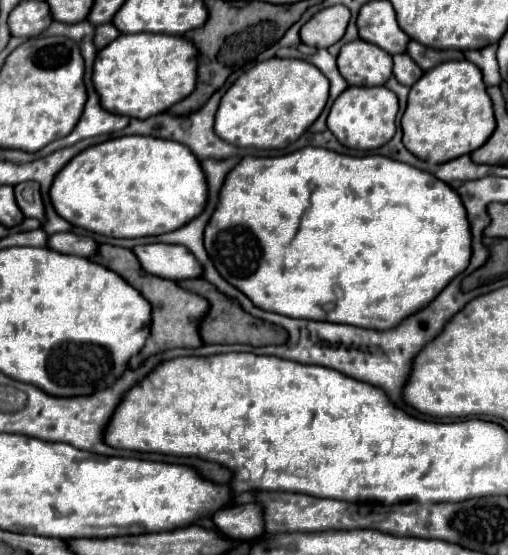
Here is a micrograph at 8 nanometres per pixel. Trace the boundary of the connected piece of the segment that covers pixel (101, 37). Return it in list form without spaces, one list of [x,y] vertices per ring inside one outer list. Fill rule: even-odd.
[[[108,22],[108,24],[100,24],[100,26],[96,26],[94,44],[96,44],[98,50],[102,50],[104,46],[108,46],[108,44],[110,44],[112,40],[116,40],[118,36],[120,36],[120,32],[118,32],[118,28],[114,28],[112,22]]]

